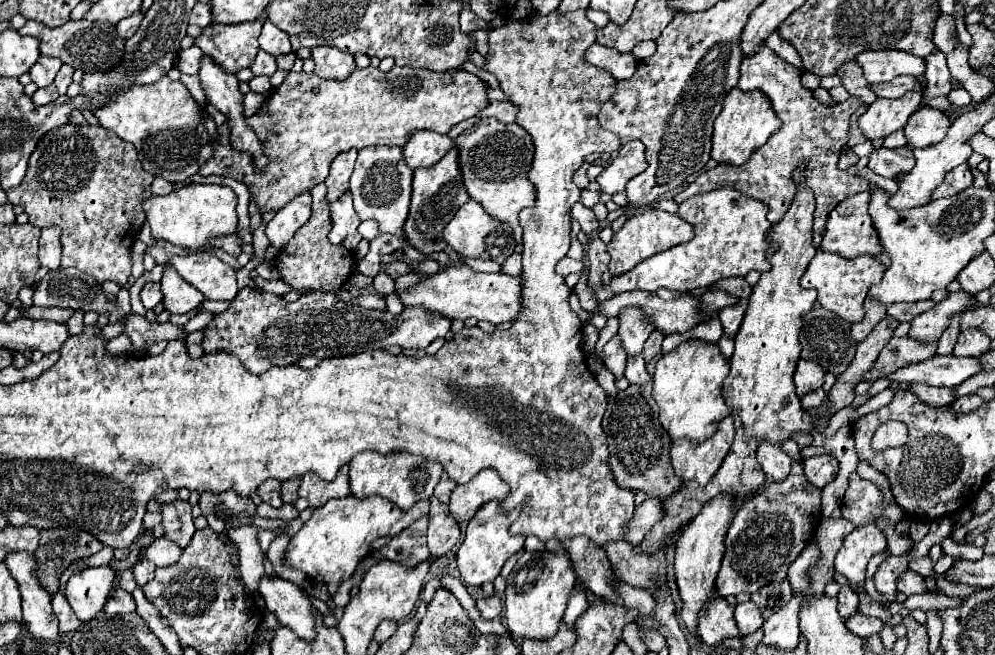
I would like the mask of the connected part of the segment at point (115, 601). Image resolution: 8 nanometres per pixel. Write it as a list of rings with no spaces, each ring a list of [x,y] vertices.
[[[115,589],[105,605],[105,613],[107,617],[115,617],[115,615],[125,615],[125,613],[133,613],[135,611],[135,599],[131,593],[123,591],[123,589]]]

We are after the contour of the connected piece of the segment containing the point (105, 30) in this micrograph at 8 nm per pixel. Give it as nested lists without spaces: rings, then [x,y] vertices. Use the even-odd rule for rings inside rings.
[[[27,21],[21,29],[19,35],[31,35],[37,37],[41,41],[41,55],[47,57],[59,57],[63,63],[71,65],[73,69],[83,69],[85,73],[107,73],[111,69],[115,69],[125,53],[125,41],[123,37],[117,35],[115,25],[111,23],[101,23],[101,21],[67,21],[61,27],[49,29],[41,23],[33,23]]]

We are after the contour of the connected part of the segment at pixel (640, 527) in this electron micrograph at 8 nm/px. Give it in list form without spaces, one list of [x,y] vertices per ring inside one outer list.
[[[645,499],[639,507],[635,507],[633,519],[627,525],[627,533],[625,533],[625,541],[631,545],[639,545],[641,539],[651,531],[651,527],[661,521],[663,515],[663,507],[661,507],[661,499]]]

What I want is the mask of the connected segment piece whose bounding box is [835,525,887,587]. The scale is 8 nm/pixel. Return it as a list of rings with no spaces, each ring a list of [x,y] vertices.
[[[857,527],[843,539],[843,545],[835,557],[835,571],[845,575],[853,585],[863,587],[869,559],[881,553],[885,547],[887,539],[879,527]]]

